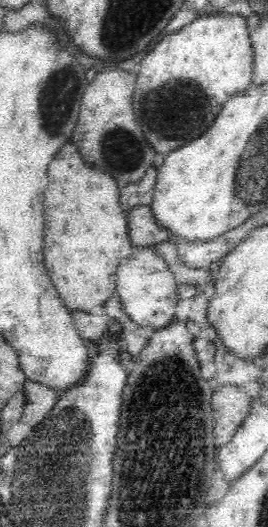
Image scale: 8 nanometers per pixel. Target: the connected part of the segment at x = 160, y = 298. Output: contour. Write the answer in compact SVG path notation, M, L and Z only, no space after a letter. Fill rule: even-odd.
M153 244L135 248L119 262L116 271L116 293L125 314L145 329L161 329L175 318L178 304L177 283L174 273L169 269L163 255L155 251Z

